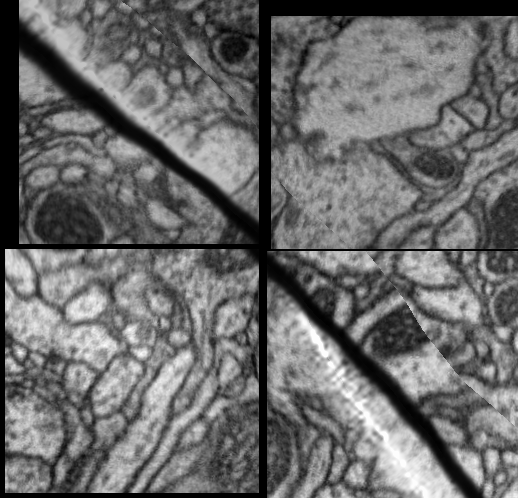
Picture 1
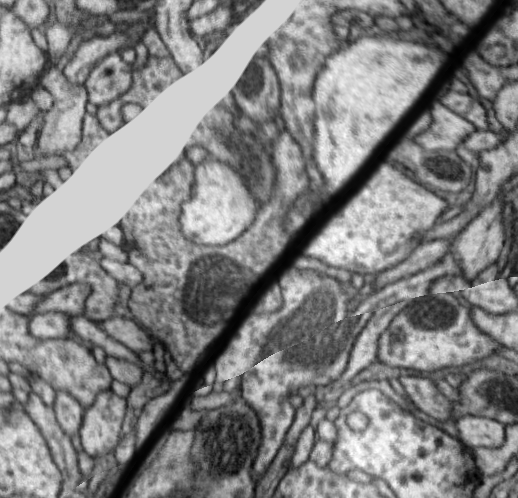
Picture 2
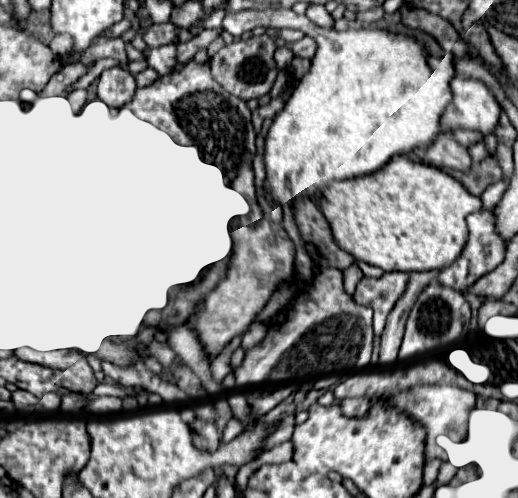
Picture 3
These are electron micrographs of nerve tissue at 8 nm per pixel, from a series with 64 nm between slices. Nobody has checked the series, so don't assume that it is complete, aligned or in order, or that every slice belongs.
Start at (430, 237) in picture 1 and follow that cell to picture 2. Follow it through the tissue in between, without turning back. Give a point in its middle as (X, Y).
(431, 254)

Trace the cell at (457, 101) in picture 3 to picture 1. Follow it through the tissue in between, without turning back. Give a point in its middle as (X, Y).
(453, 128)

